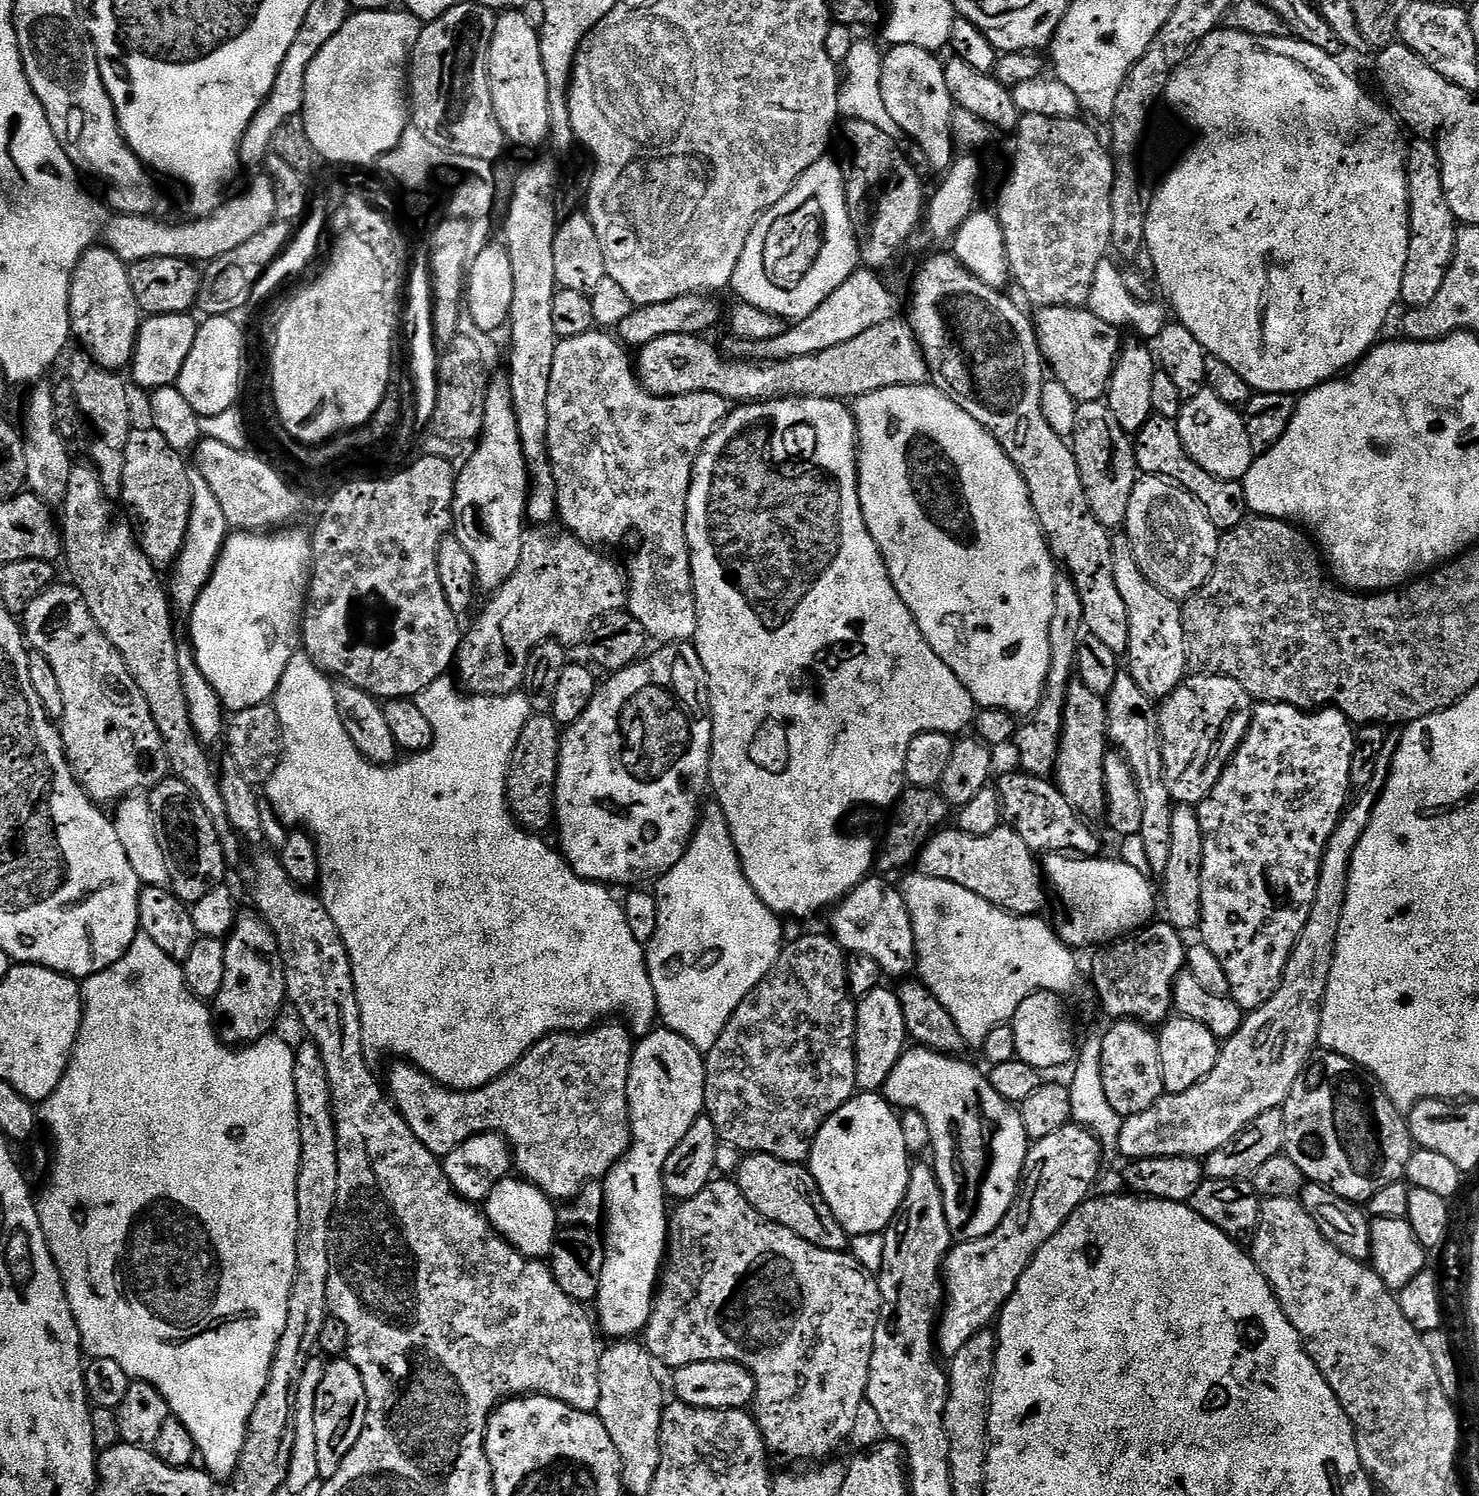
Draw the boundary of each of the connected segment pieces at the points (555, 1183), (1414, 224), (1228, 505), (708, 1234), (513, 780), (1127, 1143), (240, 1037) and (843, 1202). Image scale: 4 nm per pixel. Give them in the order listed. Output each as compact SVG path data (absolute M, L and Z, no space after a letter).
M601 1022L595 1028L590 1028L588 1031L579 1034L574 1032L554 1032L551 1036L547 1036L545 1040L538 1041L505 1076L498 1077L498 1079L490 1082L485 1088L475 1088L473 1092L457 1092L454 1088L446 1088L434 1078L430 1078L422 1069L416 1067L415 1064L407 1062L393 1063L396 1065L389 1070L388 1080L386 1076L386 1088L396 1107L404 1115L404 1121L410 1126L410 1130L414 1130L414 1138L418 1138L418 1142L422 1142L426 1146L426 1150L430 1150L438 1158L448 1156L458 1145L466 1142L472 1136L479 1136L484 1132L498 1132L508 1141L514 1153L515 1171L523 1179L527 1180L535 1188L540 1188L548 1195L549 1200L553 1202L572 1202L576 1200L580 1191L588 1183L603 1181L607 1177L608 1172L626 1155L628 1147L632 1145L632 1126L628 1122L628 1079L632 1069L634 1040L630 1035L630 1028L627 1023L612 1023Z
M1420 138L1415 141L1417 144L1407 149L1406 160L1408 170L1408 213L1410 214L1410 246L1408 247L1408 257L1406 258L1406 270L1404 271L1404 277L1402 278L1402 290L1400 291L1400 299L1408 308L1425 308L1430 302L1434 302L1434 297L1438 295L1438 290L1442 290L1442 282L1446 282L1446 274L1450 270L1452 265L1452 259L1456 253L1456 234L1458 231L1458 221L1456 215L1452 213L1453 201L1448 200L1448 192L1444 189L1444 164L1446 168L1446 160L1440 157L1440 152L1435 148L1433 141L1428 138Z
M1153 414L1146 422L1146 426L1135 433L1134 443L1136 465L1140 467L1141 473L1145 476L1163 476L1164 479L1179 484L1208 511L1210 522L1214 522L1214 526L1219 528L1221 533L1230 532L1242 521L1249 519L1250 513L1243 483L1239 480L1223 480L1202 470L1202 466L1198 466L1194 458L1190 458L1176 429L1175 420L1167 420Z
M713 1179L711 1184L707 1184L702 1190L702 1194L694 1194L694 1198L689 1200L681 1200L675 1205L674 1211L670 1216L670 1262L665 1263L662 1269L662 1279L658 1285L656 1299L652 1306L652 1314L648 1319L648 1327L643 1333L642 1340L646 1345L648 1353L657 1361L660 1360L669 1370L675 1370L682 1366L690 1366L694 1362L710 1362L711 1360L729 1360L735 1364L741 1364L744 1368L752 1371L752 1377L756 1380L756 1398L754 1401L754 1415L756 1424L764 1432L764 1443L768 1445L773 1453L776 1452L780 1456L785 1456L788 1460L816 1460L812 1462L824 1462L832 1456L840 1447L843 1446L844 1440L848 1440L852 1436L852 1431L856 1428L856 1419L860 1416L860 1407L865 1407L866 1397L868 1394L868 1383L870 1382L870 1370L872 1369L872 1355L874 1354L874 1338L878 1335L882 1328L882 1309L884 1308L884 1299L880 1293L880 1281L875 1275L871 1276L854 1257L848 1256L847 1251L831 1252L830 1250L822 1250L818 1246L814 1246L810 1242L806 1242L806 1238L798 1238L798 1234L794 1234L794 1230L790 1230L786 1226L776 1224L773 1220L767 1220L762 1213L757 1210L744 1197L742 1190L731 1179L720 1180Z
M532 715L518 738L518 746L508 767L508 807L516 817L516 823L533 834L544 834L554 824L561 735L561 725L551 715Z
M1338 835L1330 838L1322 858L1310 918L1292 951L1292 961L1274 998L1245 1019L1240 1032L1223 1045L1214 1070L1200 1084L1185 1092L1165 1094L1150 1110L1125 1119L1120 1135L1121 1157L1129 1161L1175 1156L1206 1158L1214 1150L1231 1144L1259 1116L1281 1107L1287 1100L1313 1059L1312 1051L1320 1044L1324 999L1332 977L1342 910L1346 906L1350 866L1359 842L1360 838L1356 838L1348 845Z
M256 910L241 911L236 918L232 932L224 940L226 950L226 979L222 981L222 990L216 995L214 1012L218 1017L218 1031L220 1039L229 1046L247 1046L257 1044L264 1036L273 1031L276 1015L286 1005L288 983L284 973L284 957L280 951L280 944L264 921L264 917Z
M861 1091L847 1100L820 1128L806 1164L849 1237L872 1236L899 1217L912 1164L900 1116L883 1095Z

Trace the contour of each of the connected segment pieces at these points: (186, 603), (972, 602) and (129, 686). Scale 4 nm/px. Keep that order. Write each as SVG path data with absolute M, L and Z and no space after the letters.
M195 470L189 471L188 477L192 487L190 526L186 542L180 551L180 557L170 572L172 575L170 598L177 609L192 610L196 608L204 593L204 587L210 582L210 578L214 574L216 563L224 550L224 543L230 535L230 529L226 522L226 513L222 511L218 497L210 490L206 478L202 478L202 474Z
M931 383L918 386L890 386L886 390L874 390L855 401L854 415L858 437L862 514L902 602L906 602L910 614L914 614L934 654L938 654L938 658L942 658L942 662L946 662L946 666L954 670L958 682L966 686L966 690L981 709L1006 710L1017 718L1031 716L1044 696L1044 688L1050 674L1050 620L1054 618L1058 561L1048 548L1048 539L1044 536L1044 531L1040 529L1030 490L1022 474L1016 469L1014 462L1010 462L1000 443L988 433L988 430L973 416L966 414L966 410L962 410L962 406L952 400L947 392Z
M57 582L42 594L38 594L38 598L34 598L34 602L30 602L30 606L24 612L22 631L27 643L30 645L31 651L38 653L41 661L46 665L47 671L49 668L52 671L53 678L56 679L56 688L60 691L60 704L64 707L64 721L59 721L58 724L60 737L64 739L64 753L68 759L68 764L81 786L84 787L84 793L95 804L108 806L108 803L111 805L113 802L119 802L125 796L147 793L149 790L158 787L164 780L169 779L170 769L166 746L162 742L162 734L158 734L158 726L154 722L154 714L150 714L150 702L146 702L142 690L138 690L138 682L134 682L134 678L130 674L130 670L126 666L122 654L118 650L114 650L114 646L108 641L106 634L102 634L98 622L94 622L94 618L90 614L90 610L86 606L86 602L82 598L80 591L71 583L65 582L63 584L63 582Z

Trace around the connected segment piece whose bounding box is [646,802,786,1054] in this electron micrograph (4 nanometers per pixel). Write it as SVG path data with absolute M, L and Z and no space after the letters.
M715 802L705 803L702 808L702 815L699 817L695 832L692 833L692 842L688 849L682 854L682 858L665 876L659 877L655 881L654 895L656 897L656 905L658 906L658 926L654 938L646 945L646 955L648 957L648 973L652 979L654 992L656 994L656 1005L658 1007L658 1016L662 1021L663 1027L669 1028L670 1031L678 1033L682 1038L686 1038L686 1042L690 1042L701 1054L707 1054L718 1042L718 1038L722 1034L722 1030L730 1022L732 1015L736 1013L736 1007L743 1004L765 976L771 973L772 968L776 964L776 960L780 956L780 949L786 943L784 937L784 928L781 917L775 912L771 912L766 906L766 902L762 902L762 898L758 896L754 890L754 886L750 884L743 866L740 862L740 855L736 852L736 846L732 840L732 830L726 820L726 814L721 810L719 804Z

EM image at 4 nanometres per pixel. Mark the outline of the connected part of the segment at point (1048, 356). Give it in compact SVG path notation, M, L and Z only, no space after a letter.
M1087 307L1041 308L1035 314L1036 340L1040 343L1040 352L1054 380L1061 383L1079 403L1104 400L1112 386L1112 377L1116 374L1118 361L1122 356L1121 329L1115 328L1110 322L1102 322L1102 318L1098 318L1095 311Z

